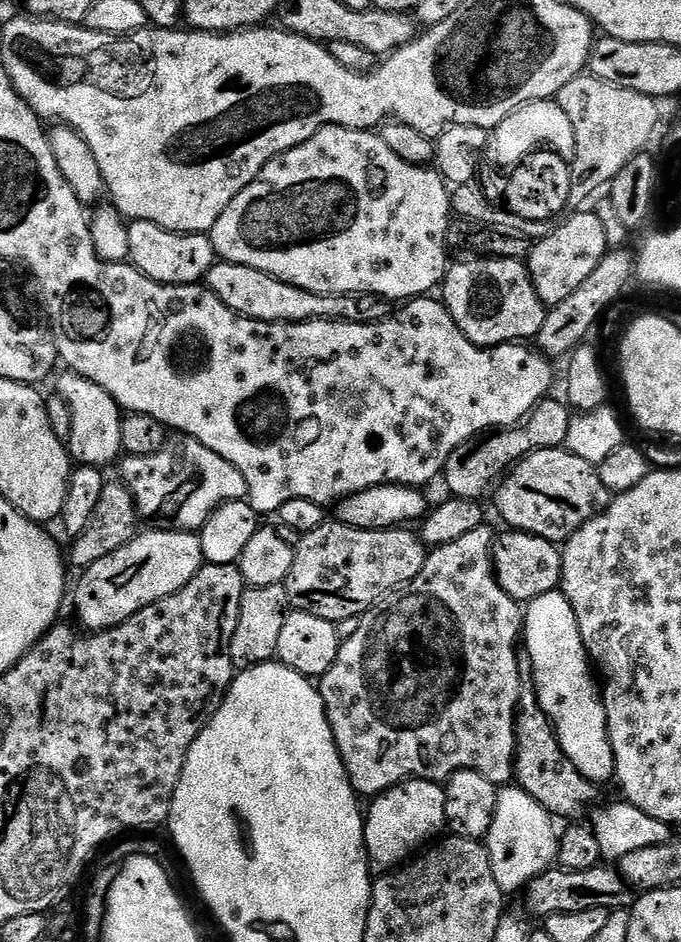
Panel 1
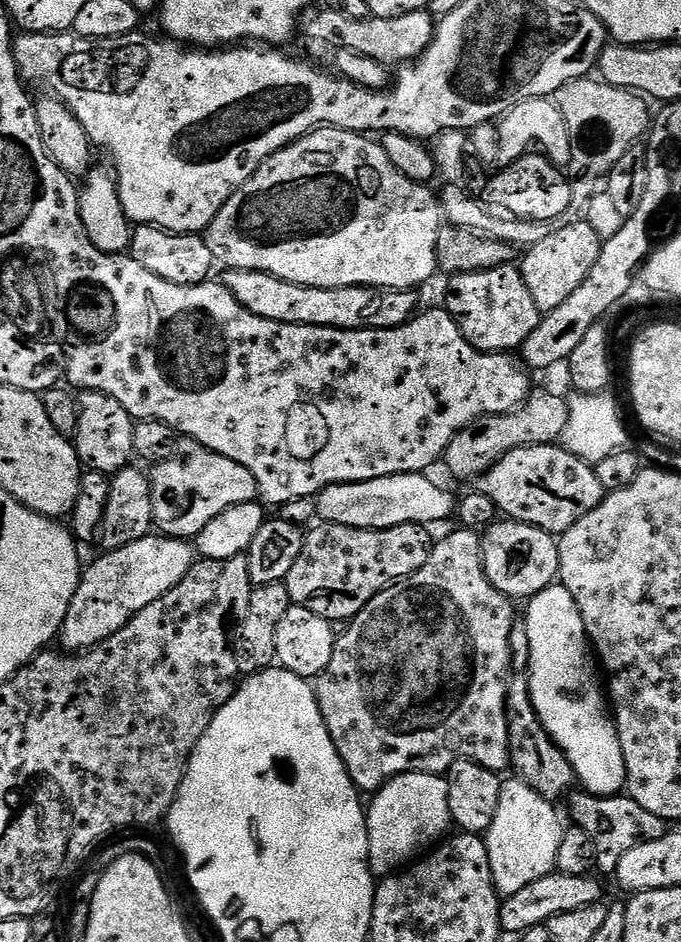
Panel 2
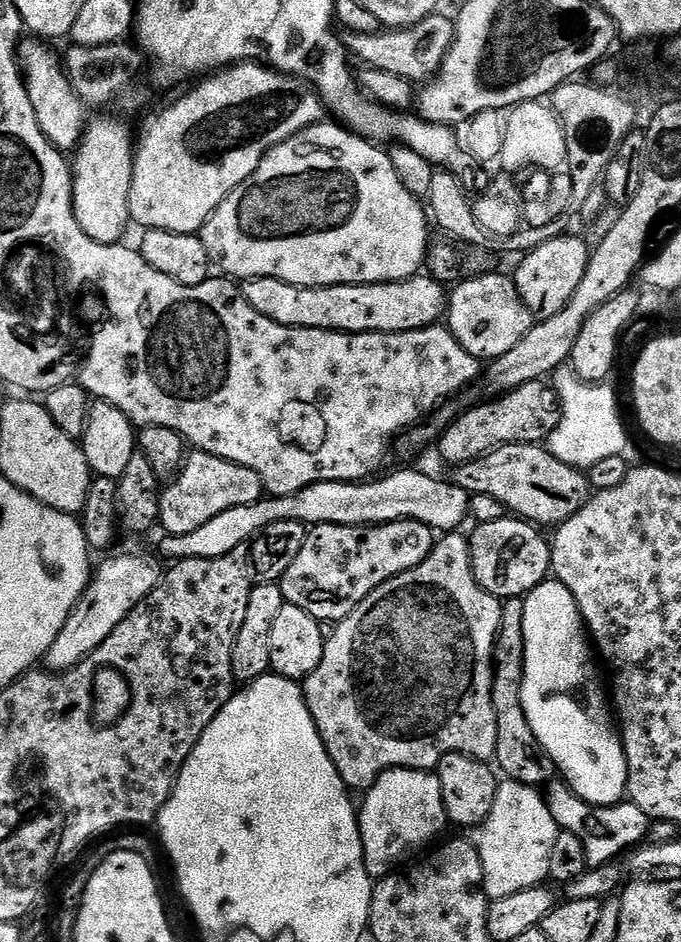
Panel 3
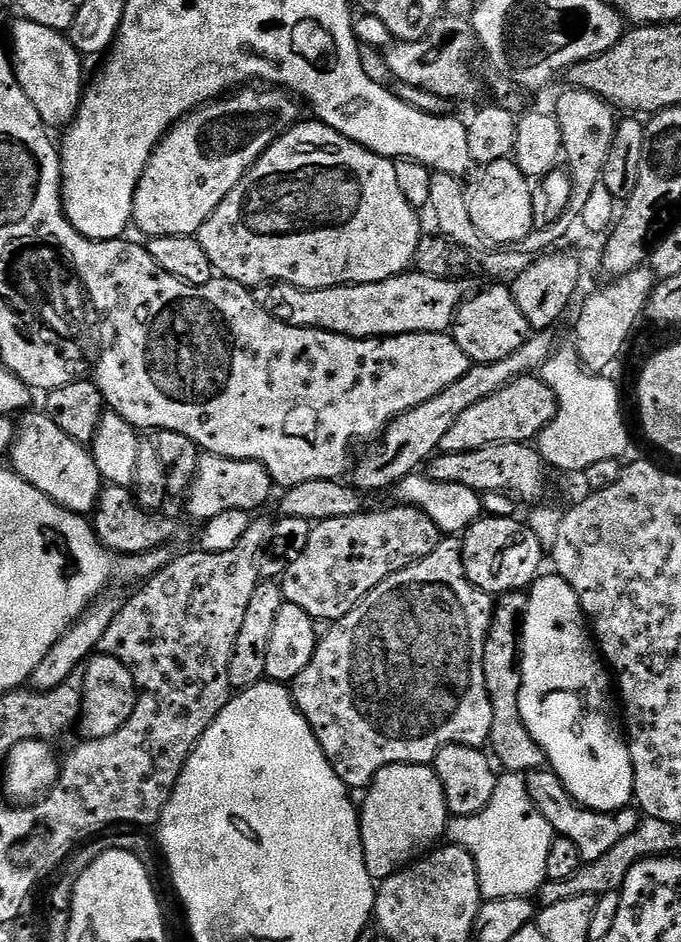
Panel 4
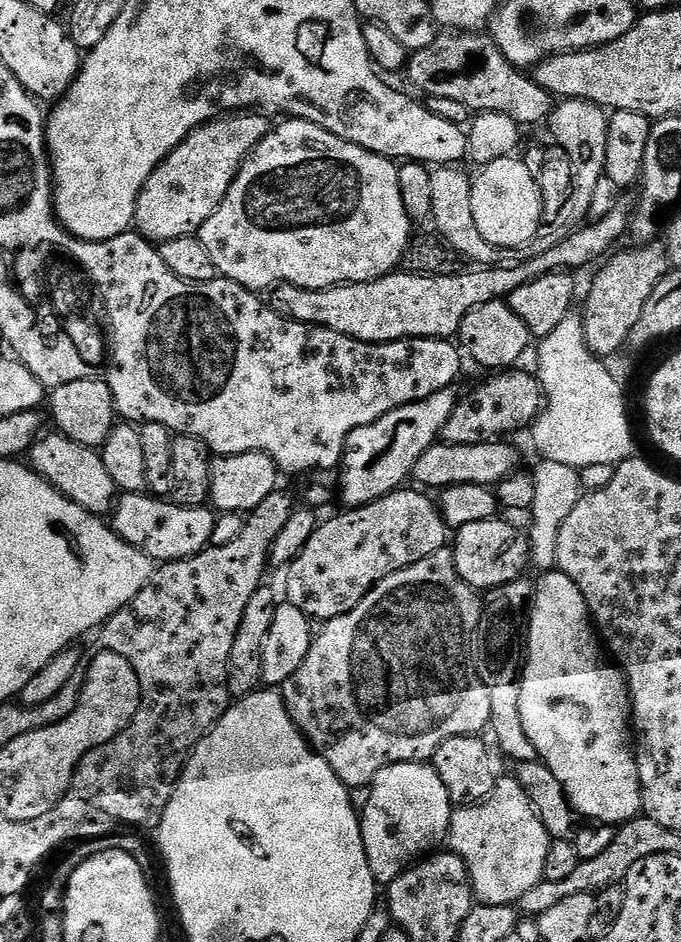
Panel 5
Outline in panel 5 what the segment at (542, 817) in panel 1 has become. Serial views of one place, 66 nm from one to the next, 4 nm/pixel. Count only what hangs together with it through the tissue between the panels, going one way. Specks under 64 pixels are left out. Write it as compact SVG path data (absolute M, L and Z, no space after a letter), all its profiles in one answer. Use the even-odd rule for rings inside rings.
M501 775L494 790L479 804L460 806L452 813L447 847L462 858L472 883L473 897L490 906L519 905L522 894L544 878L550 837L538 818L526 790L515 775Z

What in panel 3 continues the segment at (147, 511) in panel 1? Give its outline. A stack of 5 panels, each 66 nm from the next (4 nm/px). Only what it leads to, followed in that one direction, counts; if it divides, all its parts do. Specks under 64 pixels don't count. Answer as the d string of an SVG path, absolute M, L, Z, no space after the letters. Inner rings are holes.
M192 450L187 453L183 468L160 493L159 527L167 535L186 535L205 526L212 518L234 507L250 506L259 502L266 489L262 478L254 470L209 452Z

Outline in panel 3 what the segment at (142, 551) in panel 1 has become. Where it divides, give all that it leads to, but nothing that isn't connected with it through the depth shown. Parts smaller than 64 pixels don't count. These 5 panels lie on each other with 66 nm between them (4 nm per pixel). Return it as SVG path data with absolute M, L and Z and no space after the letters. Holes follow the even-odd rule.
M112 556L104 565L97 567L92 573L92 581L82 598L74 606L70 618L66 618L66 626L54 638L54 646L44 655L43 663L49 672L68 672L76 668L87 656L94 654L110 634L142 602L154 591L162 579L161 561L151 556Z

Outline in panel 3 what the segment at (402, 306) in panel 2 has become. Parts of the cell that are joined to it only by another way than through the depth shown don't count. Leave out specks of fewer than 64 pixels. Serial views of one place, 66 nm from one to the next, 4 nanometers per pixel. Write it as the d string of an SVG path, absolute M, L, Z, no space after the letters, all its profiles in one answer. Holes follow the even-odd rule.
M427 274L389 284L339 284L325 288L299 288L278 278L258 278L247 281L242 291L258 314L282 326L331 332L409 332L430 328L441 323L449 297L445 285Z

